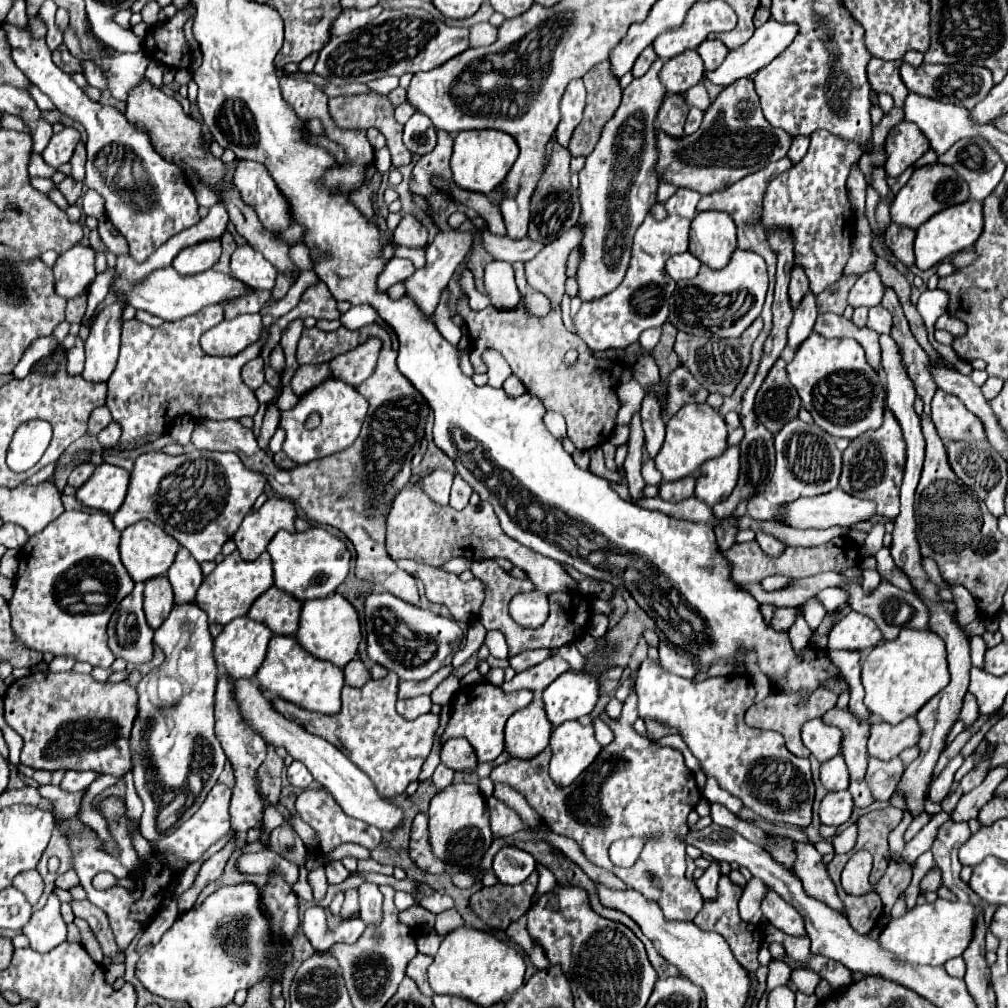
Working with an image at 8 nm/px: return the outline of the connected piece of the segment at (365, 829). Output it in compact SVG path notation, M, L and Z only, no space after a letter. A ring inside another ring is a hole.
M325 788L321 790L303 790L303 794L300 794L295 801L295 811L299 814L301 819L313 826L313 830L317 832L317 840L319 840L319 850L321 854L327 858L339 844L343 842L355 842L355 844L361 844L369 850L377 848L381 842L383 842L383 834L379 828L375 826L367 826L365 822L359 822L359 820L353 820L349 818L337 802L333 802L333 796L329 796L329 792Z

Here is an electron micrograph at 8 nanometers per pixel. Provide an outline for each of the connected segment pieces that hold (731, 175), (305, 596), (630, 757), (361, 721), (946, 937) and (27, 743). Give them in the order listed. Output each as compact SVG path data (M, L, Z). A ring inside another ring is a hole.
M743 78L723 88L719 98L705 112L703 124L695 134L675 140L663 132L657 132L657 176L671 184L697 190L699 194L711 194L765 168L771 162L785 158L791 140L793 136L789 136L785 130L773 128L765 120L753 80Z
M311 526L305 532L293 532L293 534L281 530L269 542L267 550L271 550L273 558L275 586L293 594L301 602L333 594L349 572L351 552L347 550L345 542L321 526Z
M635 690L629 692L627 700L623 702L619 720L611 720L605 712L601 714L601 720L615 732L615 740L607 748L601 750L601 756L597 756L597 760L569 788L561 788L559 784L553 784L551 776L549 776L549 756L551 756L549 746L541 754L537 754L537 758L533 758L533 760L507 760L505 764L493 768L491 780L505 782L505 784L513 786L515 790L519 790L527 798L531 808L535 808L541 814L543 824L547 824L555 834L573 838L585 850L585 854L591 862L595 862L601 868L611 870L629 888L641 892L645 898L655 900L669 920L693 920L695 914L701 910L703 900L701 900L701 894L699 894L695 882L685 878L687 854L685 854L685 844L681 840L681 836L685 836L689 832L689 828L687 828L689 812L695 810L695 806L703 798L701 792L697 790L693 772L685 766L683 754L679 750L653 744L651 740L647 740L645 736L639 736L633 730L633 722L637 720ZM631 836L653 836L653 840L649 844L645 844L639 860L631 868L619 868L609 860L609 846L619 838L631 838Z
M389 672L381 680L369 680L363 688L345 686L341 696L341 712L333 716L297 708L295 704L281 700L279 696L267 696L267 698L271 700L273 708L281 712L281 716L305 726L307 732L313 732L315 736L323 736L325 740L341 748L341 752L345 752L345 756L375 782L381 796L395 798L403 794L405 788L419 778L421 766L431 752L435 730L439 726L439 716L431 712L419 716L413 722L405 720L395 710L397 684L399 678L393 676L393 672Z
M937 898L935 902L915 906L901 918L891 920L889 926L881 932L879 944L911 964L945 964L947 960L961 956L965 952L965 948L973 940L975 920L977 920L977 908L973 904L949 902Z
M33 672L15 680L5 692L5 720L23 738L21 764L35 770L95 770L99 774L125 776L133 768L129 736L137 716L137 690L127 682L97 682L91 674Z

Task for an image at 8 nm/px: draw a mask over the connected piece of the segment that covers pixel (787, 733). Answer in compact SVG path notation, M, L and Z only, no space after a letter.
M817 689L812 692L809 697L801 698L798 693L793 692L781 692L771 694L767 696L763 702L751 706L745 714L745 722L747 726L753 726L753 728L761 728L761 730L775 730L775 732L781 732L783 738L785 738L785 746L789 752L793 752L795 756L799 758L807 758L809 756L809 750L805 748L805 744L801 742L801 726L815 718L815 716L823 716L829 708L833 708L837 704L838 696L835 692L829 692L826 689Z

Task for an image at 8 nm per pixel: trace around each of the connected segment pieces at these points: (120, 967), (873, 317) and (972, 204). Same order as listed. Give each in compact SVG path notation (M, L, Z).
M120 963L107 966L104 971L106 982L112 985L117 978L123 976L125 972L125 964Z
M879 304L869 310L867 318L867 328L875 330L877 334L889 334L891 332L891 314Z
M967 200L963 204L945 208L943 212L935 214L931 220L917 228L915 238L915 266L919 270L929 270L931 266L939 264L941 260L957 254L965 248L971 248L983 232L983 204L977 200Z

